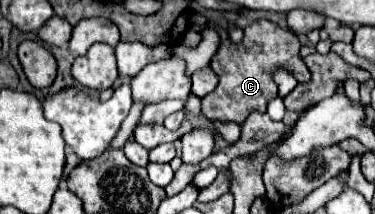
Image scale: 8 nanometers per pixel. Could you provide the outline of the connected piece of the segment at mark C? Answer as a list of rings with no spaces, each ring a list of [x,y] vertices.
[[[265,19],[251,23],[245,29],[245,37],[241,43],[231,43],[229,37],[221,37],[219,49],[213,55],[209,67],[217,73],[219,83],[215,91],[203,97],[203,113],[209,119],[217,121],[235,121],[243,123],[251,111],[267,111],[267,103],[277,97],[277,83],[273,81],[273,71],[283,67],[297,77],[299,83],[307,83],[311,79],[309,69],[301,63],[299,57],[299,39],[289,29],[281,29],[275,23]]]

